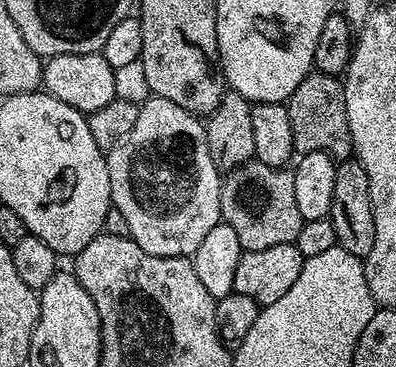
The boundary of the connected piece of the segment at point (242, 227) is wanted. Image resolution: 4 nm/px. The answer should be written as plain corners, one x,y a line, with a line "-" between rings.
256,158
234,168
221,181
221,218
235,230
239,246
246,252
294,243
303,221
295,202
292,171
269,166

